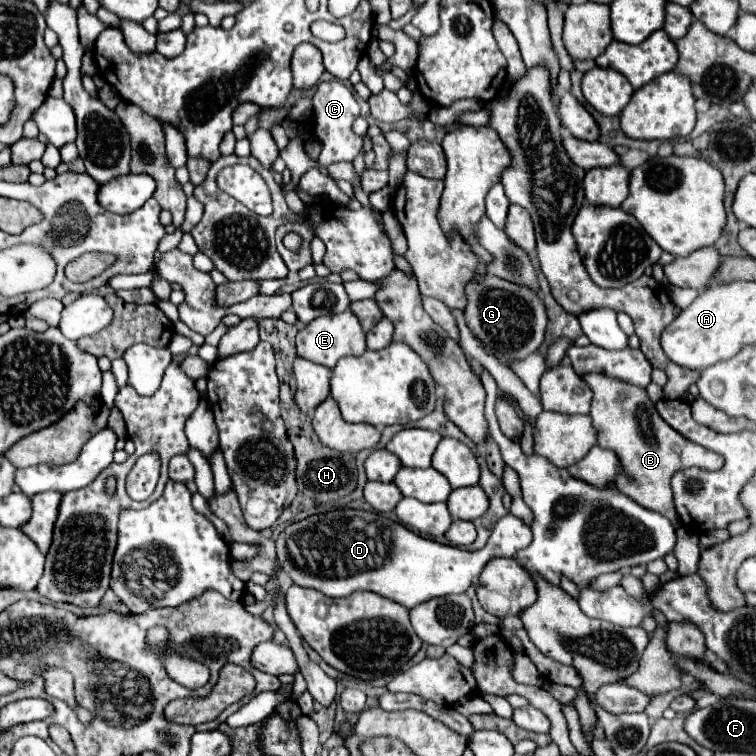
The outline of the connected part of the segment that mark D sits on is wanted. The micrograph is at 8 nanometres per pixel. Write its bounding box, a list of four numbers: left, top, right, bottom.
[276,508,532,608]

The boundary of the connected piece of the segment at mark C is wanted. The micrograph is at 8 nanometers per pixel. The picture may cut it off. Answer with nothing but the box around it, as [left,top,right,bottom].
[310,80,363,166]

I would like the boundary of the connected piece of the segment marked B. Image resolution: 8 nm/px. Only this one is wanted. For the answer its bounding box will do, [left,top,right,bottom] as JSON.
[584,374,722,528]

